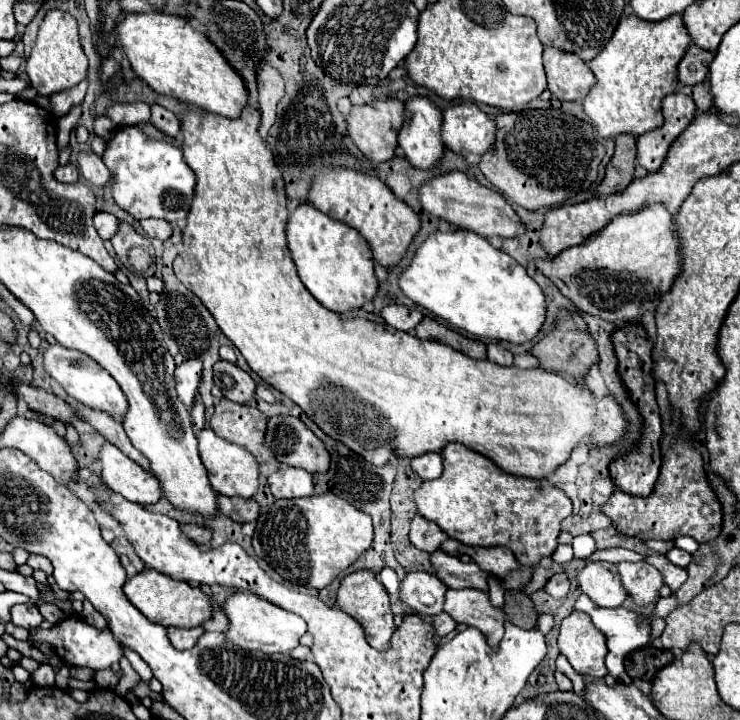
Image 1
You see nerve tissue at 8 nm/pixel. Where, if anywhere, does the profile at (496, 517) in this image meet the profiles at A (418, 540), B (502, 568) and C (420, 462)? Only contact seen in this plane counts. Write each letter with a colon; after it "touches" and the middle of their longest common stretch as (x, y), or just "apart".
A: touches (434, 522)
B: touches (497, 545)
C: touches (442, 469)

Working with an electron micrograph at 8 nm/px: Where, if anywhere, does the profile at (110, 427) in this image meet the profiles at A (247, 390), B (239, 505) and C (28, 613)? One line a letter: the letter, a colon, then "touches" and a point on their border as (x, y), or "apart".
A: apart
B: apart
C: apart

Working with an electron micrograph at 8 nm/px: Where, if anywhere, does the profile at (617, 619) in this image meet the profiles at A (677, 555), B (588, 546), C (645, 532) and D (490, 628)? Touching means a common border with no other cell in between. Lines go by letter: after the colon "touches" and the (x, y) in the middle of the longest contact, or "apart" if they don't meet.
A: apart
B: apart
C: apart
D: apart

